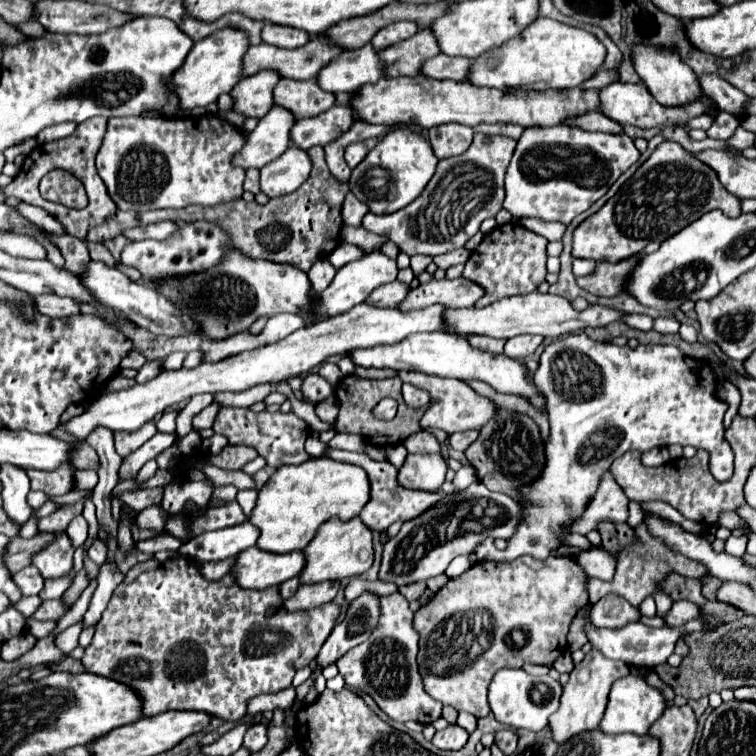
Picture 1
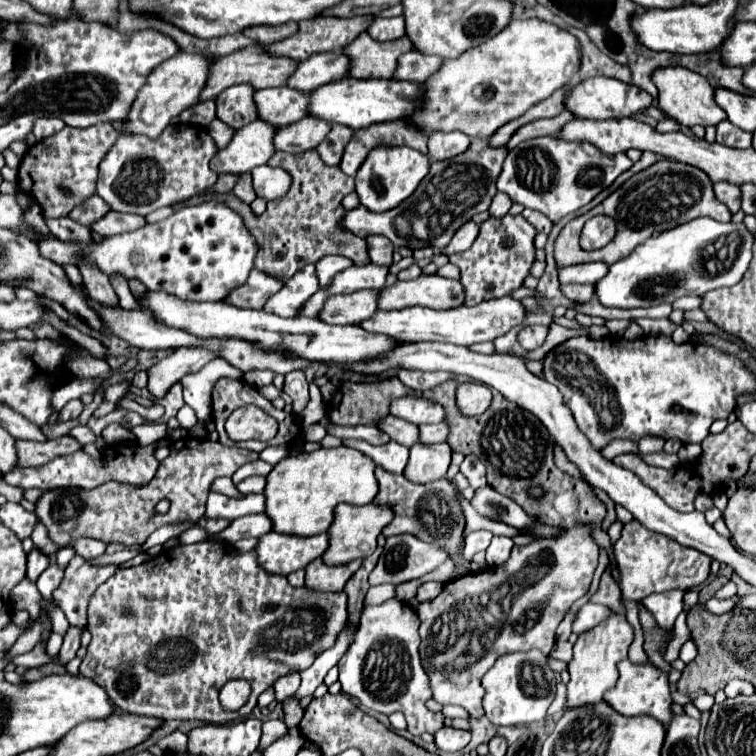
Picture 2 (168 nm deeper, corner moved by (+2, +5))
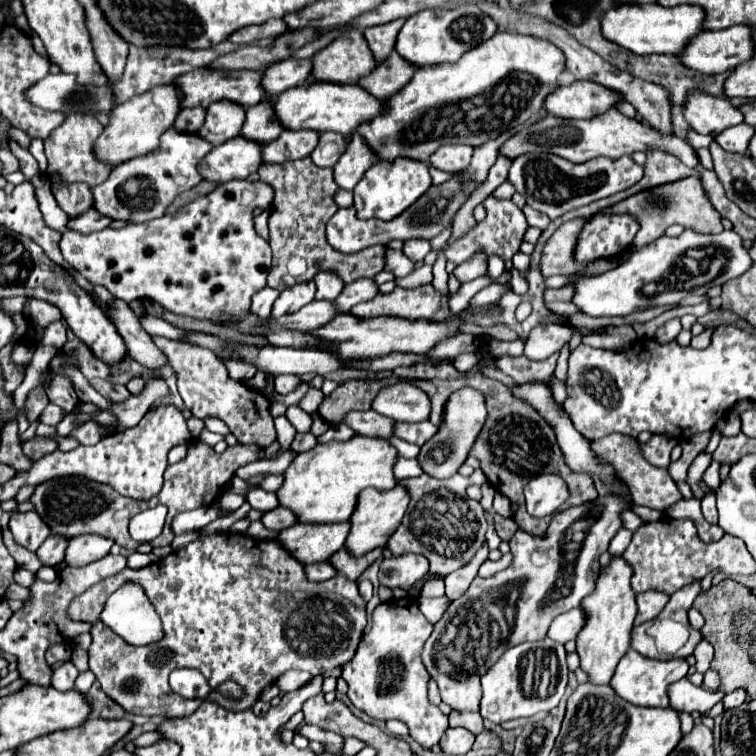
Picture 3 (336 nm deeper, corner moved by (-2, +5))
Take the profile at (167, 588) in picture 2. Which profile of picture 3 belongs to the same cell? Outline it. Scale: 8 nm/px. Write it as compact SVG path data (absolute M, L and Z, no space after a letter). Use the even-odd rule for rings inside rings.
M215 533L215 535L199 535L193 543L183 547L181 551L169 553L165 559L159 559L141 569L125 567L119 575L111 575L101 583L89 587L83 595L79 595L71 607L69 617L91 623L93 643L89 647L89 669L95 673L103 691L117 701L125 711L137 715L159 715L159 717L187 717L195 709L199 709L205 701L219 703L229 711L247 711L253 709L261 691L275 683L277 677L289 669L307 671L311 675L327 673L329 669L347 663L361 641L363 627L367 625L365 617L365 601L357 591L357 583L337 575L335 579L311 583L305 577L303 563L293 559L279 541L275 539L253 539L245 533ZM123 583L137 583L145 589L145 595L153 603L157 615L163 621L163 639L151 643L147 647L127 645L127 641L115 635L107 625L99 623L99 615L103 611L103 603L109 599L113 591L117 591ZM173 669L197 669L207 679L209 691L207 699L185 699L171 691L169 673ZM223 681L235 681L243 685L245 695L239 701L223 697L217 687Z

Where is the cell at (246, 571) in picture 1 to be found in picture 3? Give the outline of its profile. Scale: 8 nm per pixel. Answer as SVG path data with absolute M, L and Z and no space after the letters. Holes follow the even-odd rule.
M295 523L279 533L279 543L283 549L301 559L303 565L321 563L339 551L349 533L349 523L331 523L331 525L303 525Z

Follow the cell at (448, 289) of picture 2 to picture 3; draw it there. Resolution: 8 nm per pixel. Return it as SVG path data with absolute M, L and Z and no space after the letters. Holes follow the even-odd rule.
M431 283L403 289L395 287L391 293L379 293L367 303L359 303L351 309L355 317L379 317L379 315L397 315L405 319L427 319L439 311L439 307L449 309L449 293L437 291Z

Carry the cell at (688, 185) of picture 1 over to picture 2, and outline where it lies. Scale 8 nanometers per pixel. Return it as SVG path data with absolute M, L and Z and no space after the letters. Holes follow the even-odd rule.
M663 159L663 161L655 163L653 167L633 175L625 185L621 185L615 193L611 193L595 209L569 221L561 229L559 237L555 239L555 249L553 249L555 263L559 269L569 267L569 265L589 263L589 261L603 261L607 265L613 265L615 261L627 257L637 245L641 245L655 233L673 229L677 225L697 219L697 217L711 217L719 223L731 221L731 213L727 211L727 207L723 207L723 203L719 203L715 199L715 193L711 193L711 181L703 171L699 171L697 167L685 165L685 163L675 163L675 161ZM603 213L617 219L619 231L617 231L615 239L607 247L601 247L599 251L583 251L579 247L579 233L581 233L585 221L589 221L595 215L603 215Z

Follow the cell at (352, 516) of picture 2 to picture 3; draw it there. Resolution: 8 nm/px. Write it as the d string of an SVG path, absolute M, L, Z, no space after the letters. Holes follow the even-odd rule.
M393 487L391 491L377 491L377 489L367 489L359 493L355 511L349 519L351 531L347 535L345 549L351 551L351 555L365 555L377 547L385 547L387 539L395 533L395 529L401 525L401 519L405 515L405 509L409 505L409 495L403 487Z

